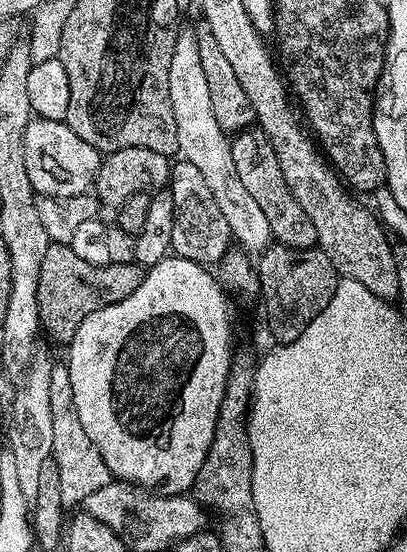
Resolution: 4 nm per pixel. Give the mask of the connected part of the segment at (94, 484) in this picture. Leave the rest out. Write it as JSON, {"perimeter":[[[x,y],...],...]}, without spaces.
{"perimeter":[[[51,366],[51,462],[59,469],[59,493],[63,493],[63,505],[67,509],[84,504],[91,493],[103,489],[111,482],[111,476],[99,449],[87,437],[79,413],[75,409],[75,393],[71,393],[71,373],[68,366]]]}

